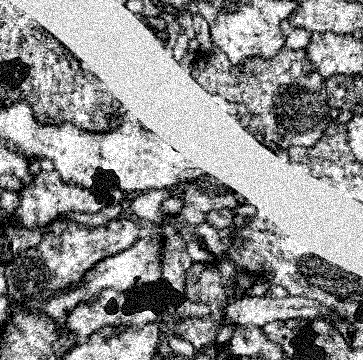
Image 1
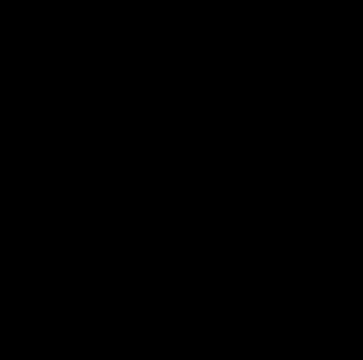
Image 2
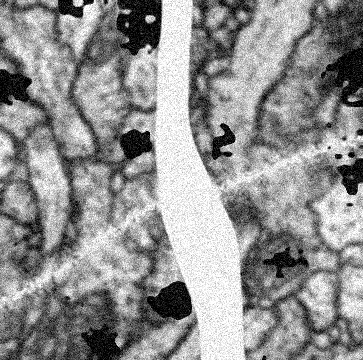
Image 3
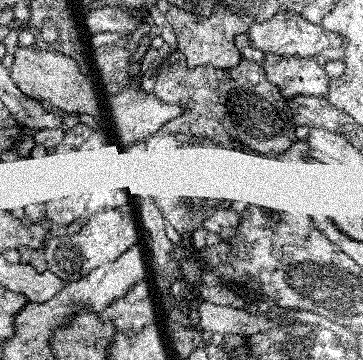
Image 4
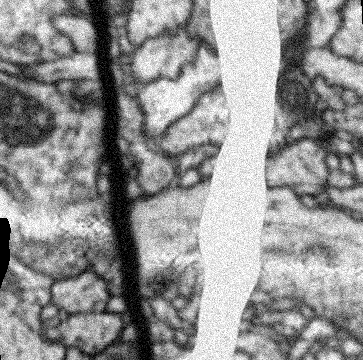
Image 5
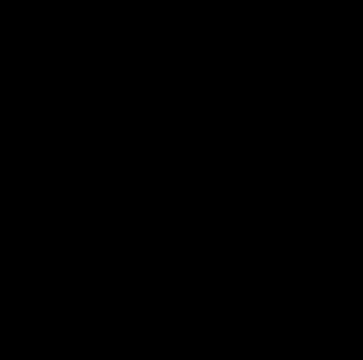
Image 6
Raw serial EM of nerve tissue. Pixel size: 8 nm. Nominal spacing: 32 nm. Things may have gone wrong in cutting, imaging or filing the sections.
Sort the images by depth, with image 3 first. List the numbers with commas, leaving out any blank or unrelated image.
3, 4, 5, 1

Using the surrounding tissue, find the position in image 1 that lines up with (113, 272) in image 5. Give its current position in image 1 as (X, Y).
(301, 71)

